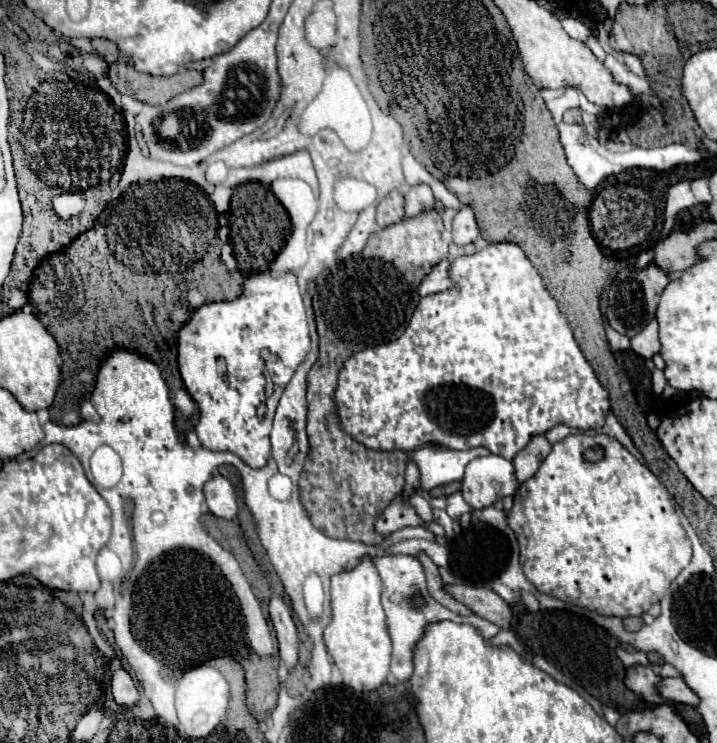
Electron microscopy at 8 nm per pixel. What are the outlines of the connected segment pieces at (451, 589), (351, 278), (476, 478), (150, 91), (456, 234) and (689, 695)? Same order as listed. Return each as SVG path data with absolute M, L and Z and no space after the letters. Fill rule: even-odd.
M445 584L445 592L449 592L455 600L463 602L477 616L491 620L501 628L509 628L511 608L505 600L501 600L493 590L469 584Z
M423 210L413 218L403 218L381 232L373 234L367 240L367 246L361 254L351 256L349 260L341 262L339 266L323 272L317 278L317 290L313 294L313 310L315 322L319 332L319 358L307 374L307 436L309 436L309 456L305 468L299 478L299 496L301 504L307 510L313 526L317 526L323 534L331 538L349 538L359 540L365 544L381 544L387 540L387 534L379 534L375 530L377 518L383 514L387 504L401 494L405 486L405 464L409 460L407 452L393 450L389 454L381 454L375 450L365 450L365 446L353 442L339 426L335 404L333 404L333 390L337 386L337 374L343 362L365 348L373 348L379 344L395 342L407 328L411 314L419 304L419 284L425 274L447 256L447 242L443 240L443 222L437 210Z
M489 454L469 462L461 492L473 510L483 510L505 496L513 496L517 488L519 482L515 478L513 462Z
M111 64L107 76L121 94L133 96L151 106L165 104L173 96L203 84L203 74L197 70L181 70L171 78L157 78L151 74L137 72L127 64Z
M461 206L461 210L453 218L453 242L465 246L479 238L479 228L475 224L473 210L469 206Z
M681 676L661 678L657 688L659 688L659 694L671 702L681 702L681 704L689 704L689 706L699 704L699 696L685 684L685 680Z

